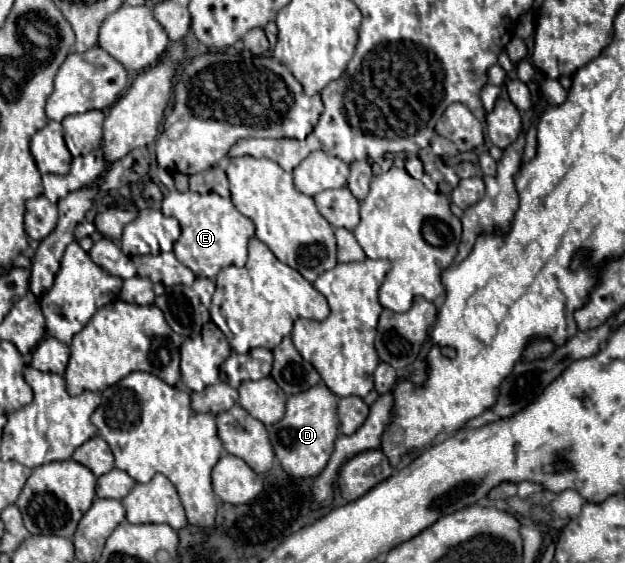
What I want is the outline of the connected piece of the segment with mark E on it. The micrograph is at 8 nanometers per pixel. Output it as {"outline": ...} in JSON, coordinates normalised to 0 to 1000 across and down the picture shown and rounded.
{"outline":[[[280,336],[261,353],[258,375],[270,385],[283,385],[290,396],[290,421],[277,439],[280,456],[302,474],[312,488],[344,499],[347,485],[366,471],[389,474],[395,464],[395,428],[408,417],[408,400],[398,385],[386,382],[370,353],[357,353],[347,343],[318,346],[309,339],[283,343]]]}

